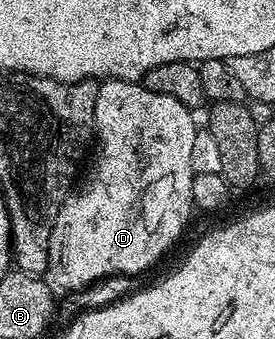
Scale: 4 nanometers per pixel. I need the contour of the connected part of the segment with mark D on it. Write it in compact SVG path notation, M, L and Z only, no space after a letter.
M106 79L99 86L99 97L95 97L93 125L95 147L97 143L93 172L82 187L80 184L65 198L51 229L47 275L58 288L66 287L69 293L109 276L137 277L184 233L189 214L195 211L191 197L191 144L197 128L192 124L190 108L179 105L175 97L151 93L144 82Z

